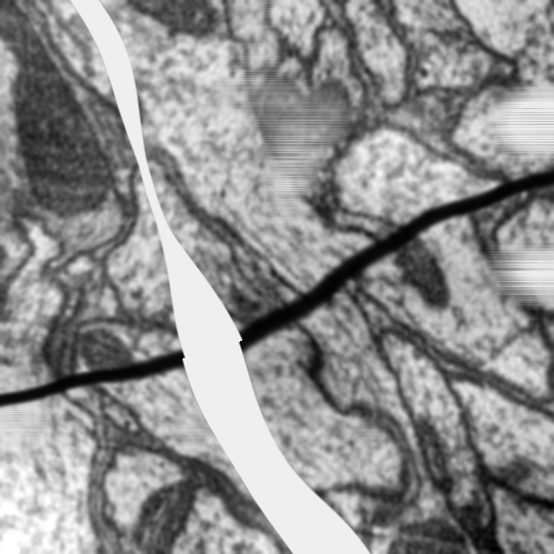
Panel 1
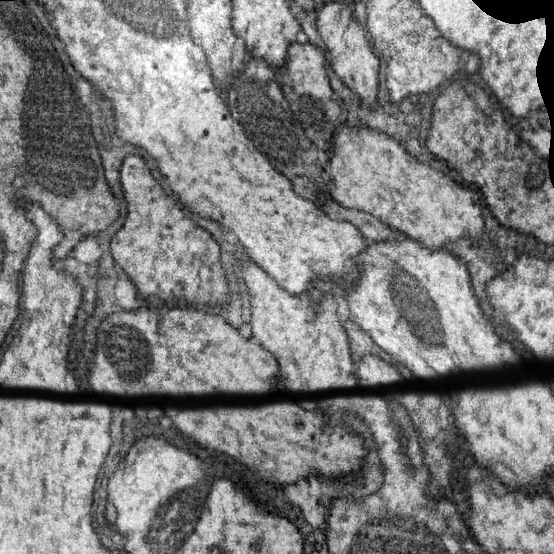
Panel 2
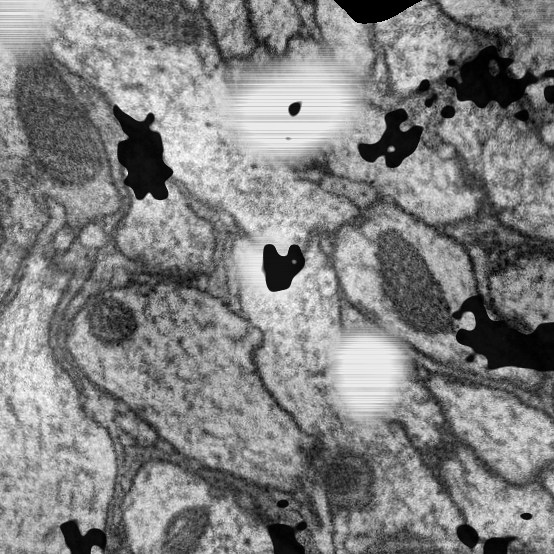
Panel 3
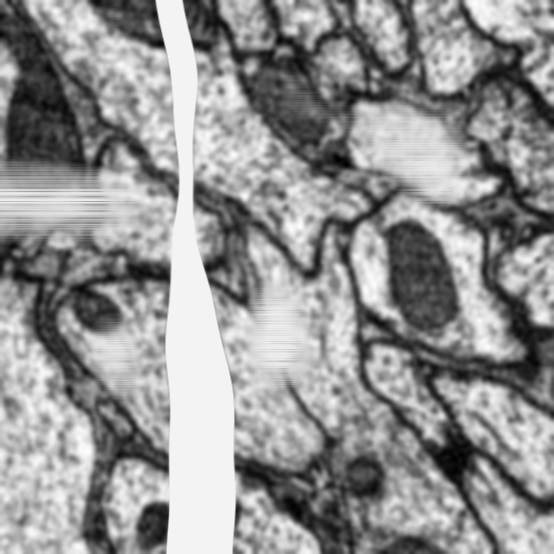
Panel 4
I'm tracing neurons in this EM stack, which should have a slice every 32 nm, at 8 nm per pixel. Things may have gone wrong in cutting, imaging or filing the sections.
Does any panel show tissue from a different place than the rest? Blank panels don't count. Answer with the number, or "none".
none

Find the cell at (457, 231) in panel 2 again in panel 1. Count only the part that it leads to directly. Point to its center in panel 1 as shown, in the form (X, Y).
(382, 172)

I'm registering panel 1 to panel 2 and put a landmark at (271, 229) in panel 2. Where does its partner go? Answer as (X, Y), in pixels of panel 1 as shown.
(276, 233)

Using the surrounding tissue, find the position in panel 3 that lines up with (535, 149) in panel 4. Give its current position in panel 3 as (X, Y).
(511, 159)

